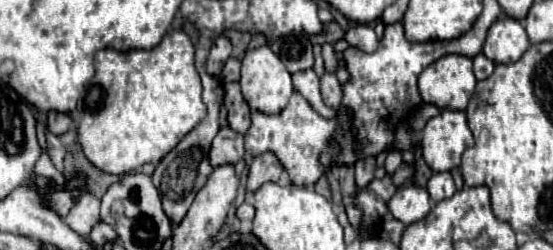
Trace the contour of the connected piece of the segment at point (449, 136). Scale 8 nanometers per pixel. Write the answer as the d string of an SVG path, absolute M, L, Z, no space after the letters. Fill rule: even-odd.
M441 111L423 129L421 151L431 171L451 171L461 163L461 155L473 145L463 111Z

